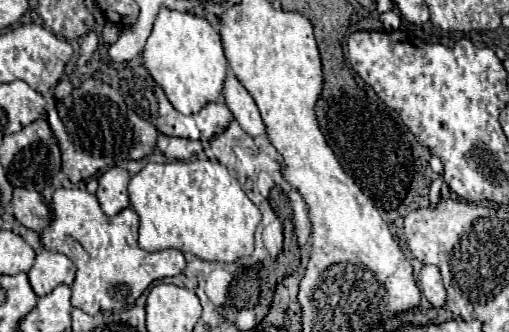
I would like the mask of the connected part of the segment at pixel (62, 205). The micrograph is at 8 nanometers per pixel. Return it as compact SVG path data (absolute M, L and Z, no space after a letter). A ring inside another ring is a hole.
M58 188L52 198L52 222L46 230L42 230L42 246L50 252L58 252L68 256L76 266L76 280L72 286L72 306L84 310L86 314L94 316L104 310L124 310L134 306L134 302L140 298L140 294L154 282L166 276L176 276L186 268L186 260L180 250L160 250L160 252L146 252L138 246L138 214L128 206L120 214L108 218L98 198L88 194L80 188Z

